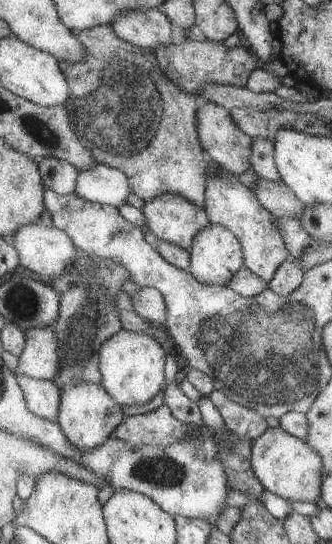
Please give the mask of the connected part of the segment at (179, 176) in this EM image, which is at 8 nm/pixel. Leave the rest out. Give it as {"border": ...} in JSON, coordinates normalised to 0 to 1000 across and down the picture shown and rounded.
{"border":[[[301,46],[274,53],[223,55],[259,101],[235,116],[175,114],[217,175],[193,186],[205,222],[223,228],[223,248],[247,267],[259,267],[271,285],[295,301],[355,311],[386,325],[392,353],[440,373],[482,358],[512,355],[554,362],[590,381],[617,379],[620,283],[602,272],[587,237],[587,206],[596,178],[542,167],[530,156],[482,131],[467,101],[452,90],[422,90],[364,75],[331,46]]]}

